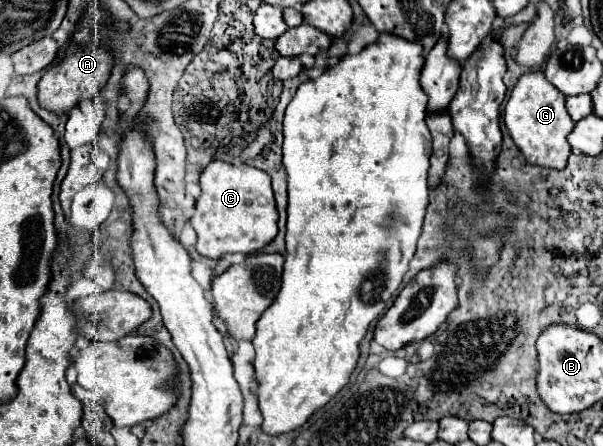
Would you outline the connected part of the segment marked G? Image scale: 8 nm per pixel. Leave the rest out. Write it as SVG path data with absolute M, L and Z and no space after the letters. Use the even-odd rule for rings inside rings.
M542 71L526 73L518 79L506 103L504 123L510 131L512 141L516 143L516 147L520 149L520 153L530 165L556 169L556 171L566 167L566 161L570 157L570 145L566 137L570 135L574 121L566 111L566 97L558 89L554 89L550 81L546 81Z

